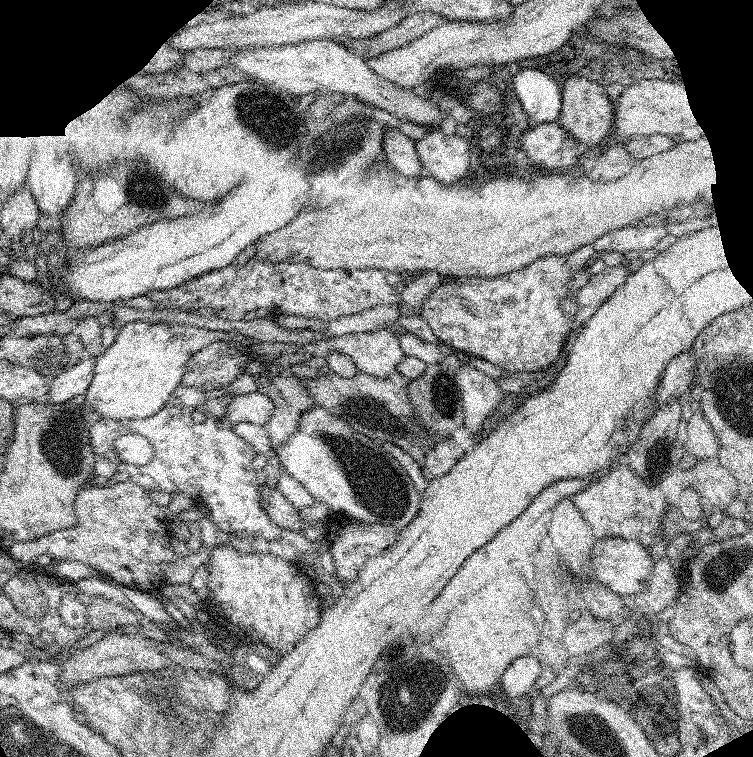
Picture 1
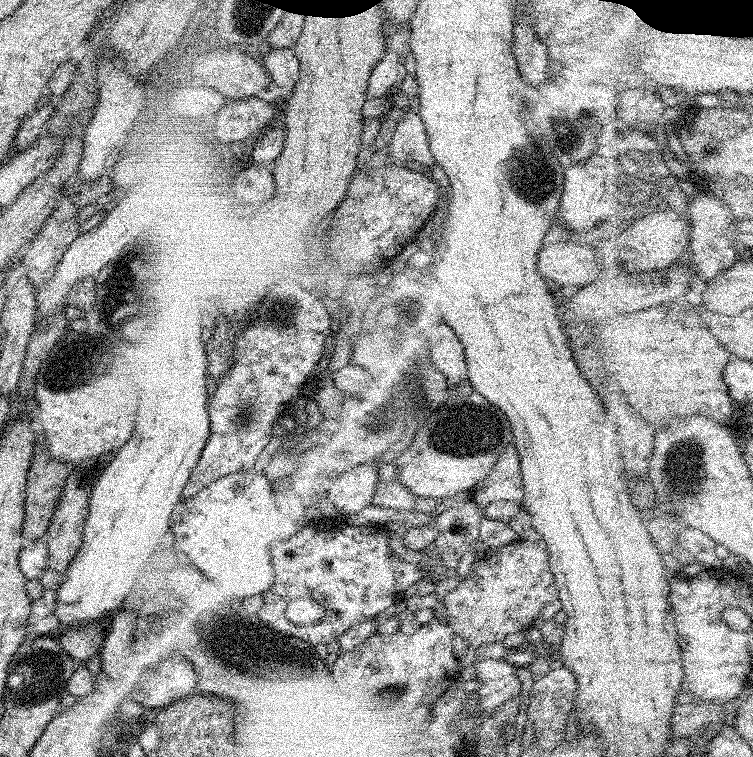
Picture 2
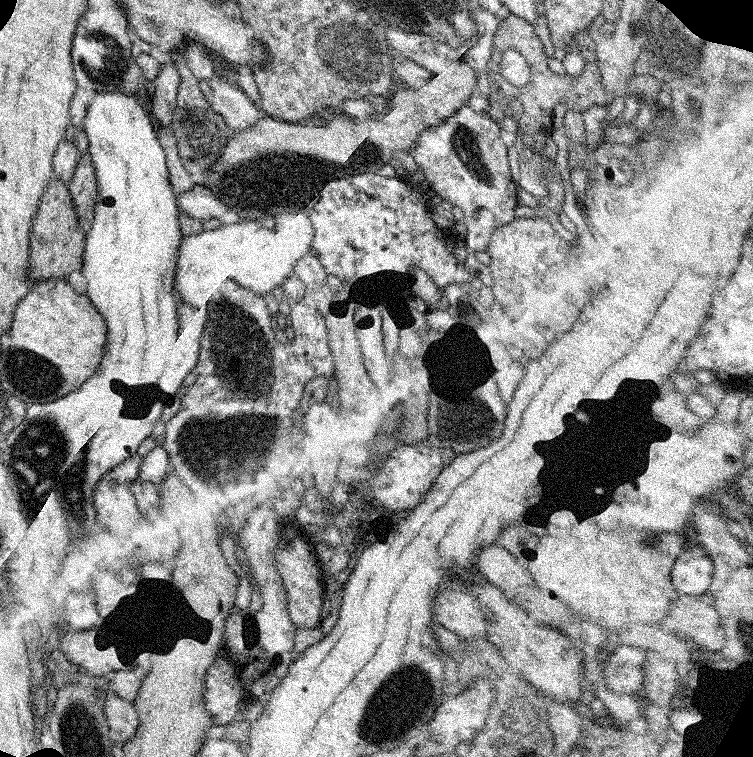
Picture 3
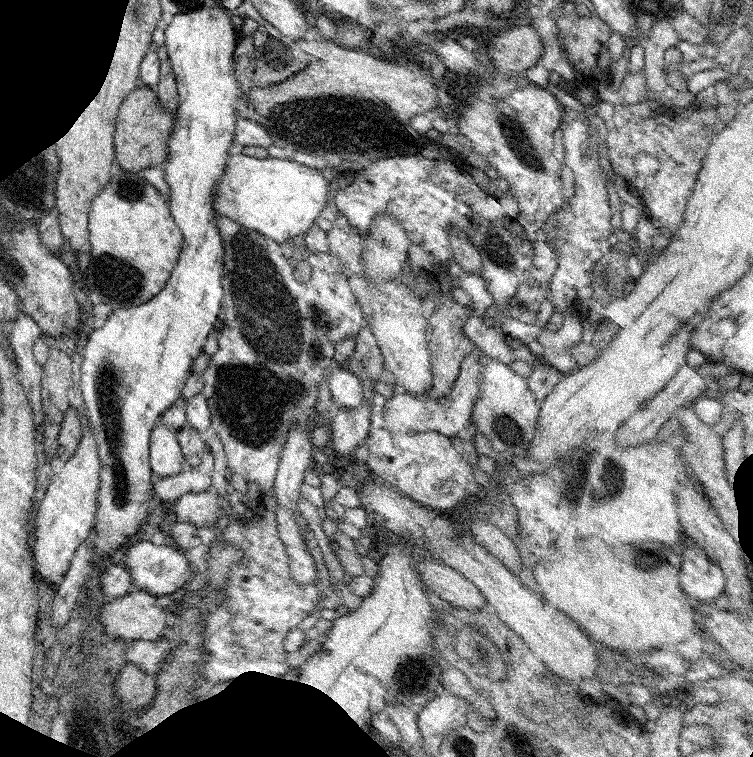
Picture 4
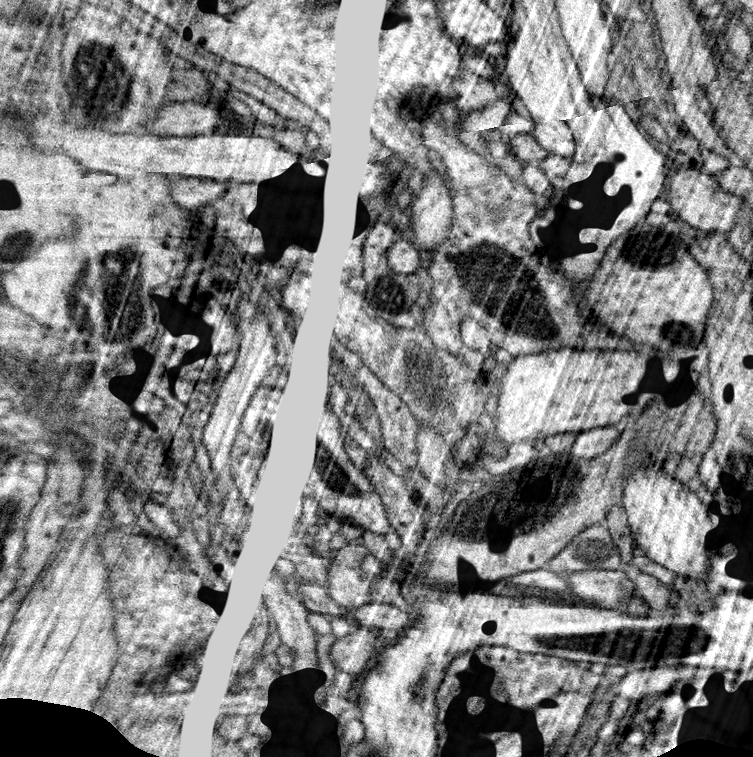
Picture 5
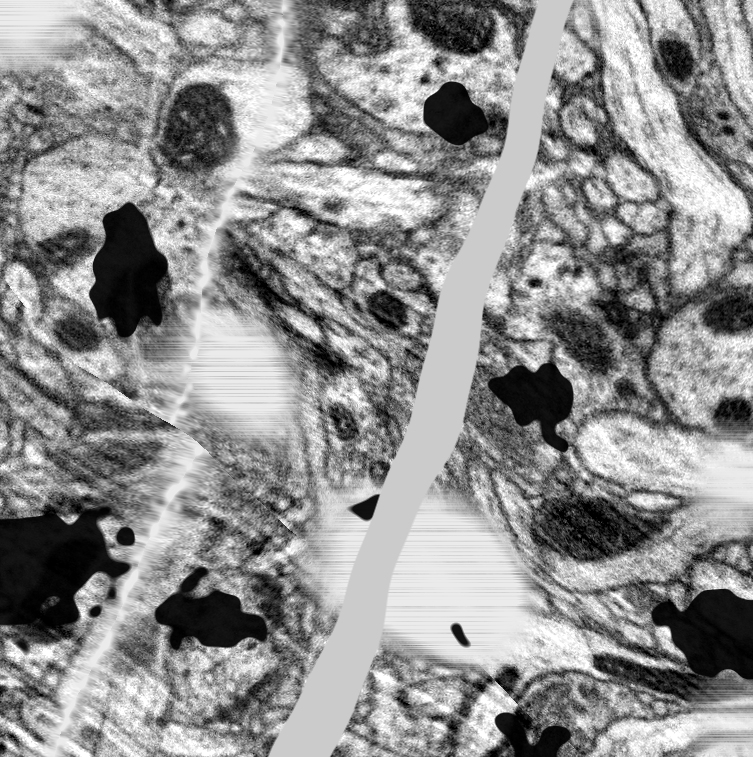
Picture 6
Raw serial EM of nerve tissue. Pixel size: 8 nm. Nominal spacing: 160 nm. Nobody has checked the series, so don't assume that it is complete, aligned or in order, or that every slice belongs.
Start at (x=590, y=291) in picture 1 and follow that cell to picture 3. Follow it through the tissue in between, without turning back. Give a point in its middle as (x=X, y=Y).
(x=259, y=532)

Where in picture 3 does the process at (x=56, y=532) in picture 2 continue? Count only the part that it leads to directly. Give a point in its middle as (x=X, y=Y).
(x=81, y=186)

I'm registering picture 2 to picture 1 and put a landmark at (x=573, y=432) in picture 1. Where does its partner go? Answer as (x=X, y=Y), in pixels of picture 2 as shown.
(x=500, y=218)

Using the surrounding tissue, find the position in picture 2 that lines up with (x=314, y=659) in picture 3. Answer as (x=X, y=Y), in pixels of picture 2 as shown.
(x=446, y=150)

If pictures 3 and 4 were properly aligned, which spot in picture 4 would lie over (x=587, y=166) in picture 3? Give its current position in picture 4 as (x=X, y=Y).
(x=644, y=149)

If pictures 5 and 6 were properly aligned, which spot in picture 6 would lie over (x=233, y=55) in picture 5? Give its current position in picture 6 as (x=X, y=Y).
(x=371, y=91)

